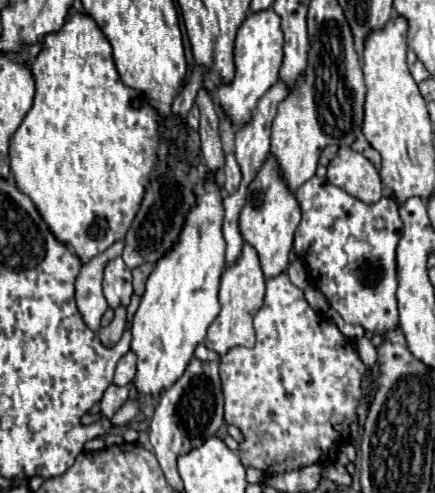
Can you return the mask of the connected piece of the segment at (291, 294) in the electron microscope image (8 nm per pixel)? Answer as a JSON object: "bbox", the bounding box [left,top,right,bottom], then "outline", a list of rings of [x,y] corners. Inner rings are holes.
{"bbox":[220,272,366,476],"outline":[[[286,272],[266,280],[266,298],[254,316],[254,330],[256,344],[252,348],[234,346],[220,360],[224,420],[226,424],[238,426],[244,434],[244,442],[240,442],[238,448],[242,464],[254,466],[266,476],[274,476],[322,462],[330,448],[338,448],[346,442],[348,424],[356,420],[360,380],[366,366],[358,358],[354,340],[346,338],[334,322],[316,314]]]}

